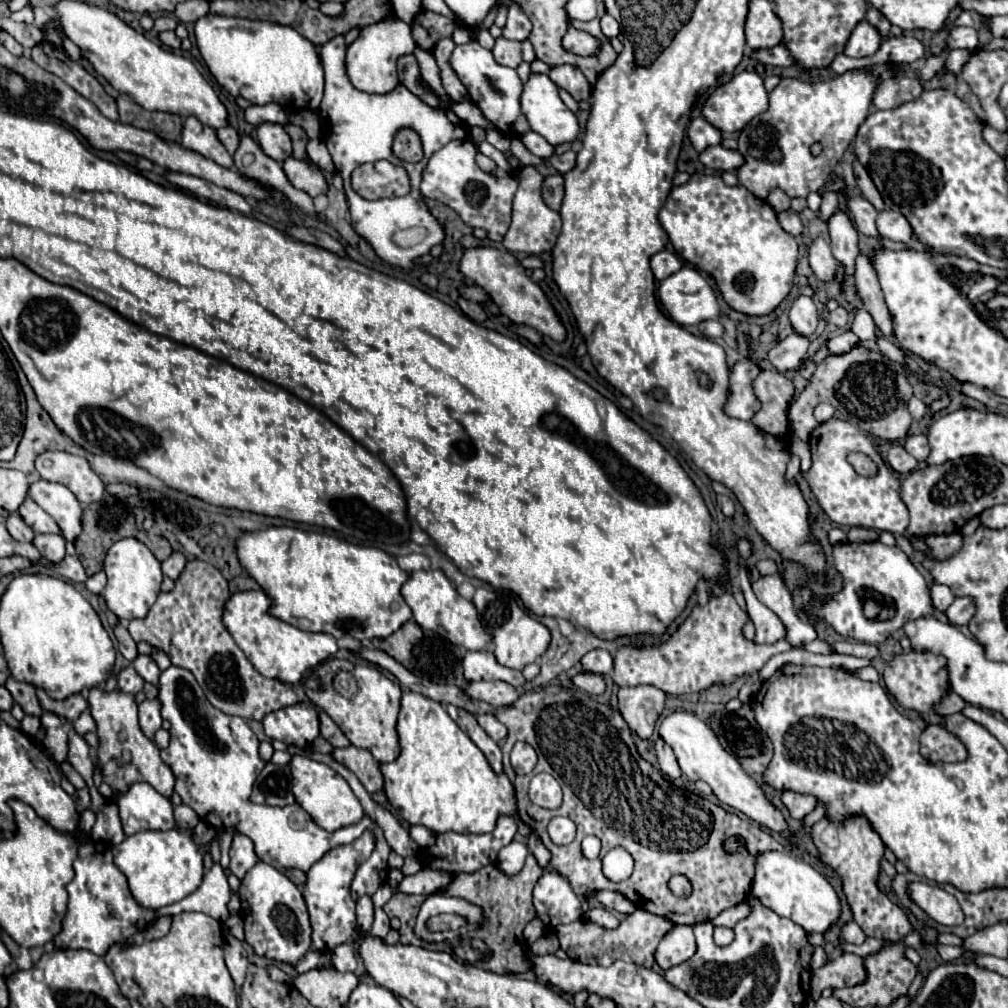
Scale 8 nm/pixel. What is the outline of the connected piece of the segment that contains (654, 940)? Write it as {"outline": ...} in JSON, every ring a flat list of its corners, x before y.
{"outline":[[637,909,633,915,627,915,617,929,603,929,587,919,579,919,569,925,559,925,557,927,557,937,561,941,561,949,575,961,581,963,591,963,591,959,599,965,611,965,613,959,623,959,623,961,633,961,643,967,653,967,655,965,655,949,663,935,673,927,671,921,651,915,649,911]]}

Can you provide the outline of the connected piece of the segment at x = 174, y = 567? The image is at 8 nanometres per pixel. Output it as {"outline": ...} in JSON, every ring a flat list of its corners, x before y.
{"outline":[[173,551,163,563,161,563,161,567,163,567,163,575,167,575,167,577,171,577,171,579,177,579,181,573,183,573,183,567,187,565,187,557,183,555,183,553,179,553,179,551]]}

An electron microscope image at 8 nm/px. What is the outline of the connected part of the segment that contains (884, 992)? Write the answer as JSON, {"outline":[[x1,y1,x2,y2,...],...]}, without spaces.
{"outline":[[897,943,897,945,891,945,891,947,881,949,879,953,867,955,865,957,865,967,867,967,867,973,869,973,867,975,867,981,863,985,835,989,833,995,839,1001,843,1001,843,1003,847,1003,851,1007,867,1007,867,1005,871,1005,871,1007,877,1007,877,1005,887,1007,895,999,907,995,907,989,909,989,909,985,913,983,913,979,917,975,917,967,903,957,903,953,901,953,903,949,905,949,905,945,903,943]]}

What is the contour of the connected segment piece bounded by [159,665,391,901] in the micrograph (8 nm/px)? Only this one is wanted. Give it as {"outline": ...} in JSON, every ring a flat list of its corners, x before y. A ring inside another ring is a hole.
{"outline":[[175,665,165,669,159,679,159,701,163,703,163,719,171,721,171,743,161,751,161,759,171,767,175,775,175,791,181,795,183,803,193,807,203,821,207,819,213,829,221,831,221,825,231,827,255,843,255,853,261,861,273,865,279,871,289,867,303,873,307,873,309,867,317,863,327,851,349,845,361,837,365,829,371,829,377,837,377,847,373,855,365,859,355,871,351,883,353,901,357,901,361,895,373,895,387,881,387,855,391,847,387,845,381,827,371,817,363,817,357,825,329,833,321,829,301,805,269,807,251,803,249,797,253,783,259,771,265,767,265,761,259,755,259,739,241,717,225,715,211,707,191,671]]}

